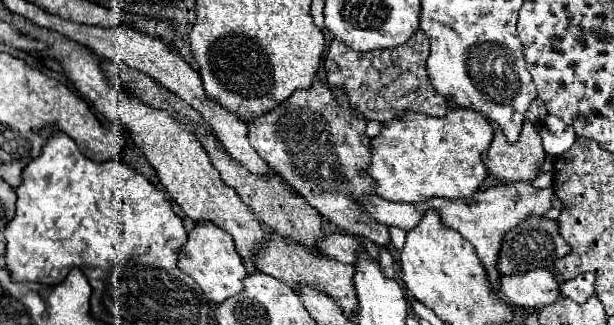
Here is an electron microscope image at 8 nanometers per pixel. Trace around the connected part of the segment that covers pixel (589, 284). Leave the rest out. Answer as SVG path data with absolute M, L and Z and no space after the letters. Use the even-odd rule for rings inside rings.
M582 273L576 279L564 281L560 285L560 293L576 303L584 303L590 295L594 295L594 273Z

